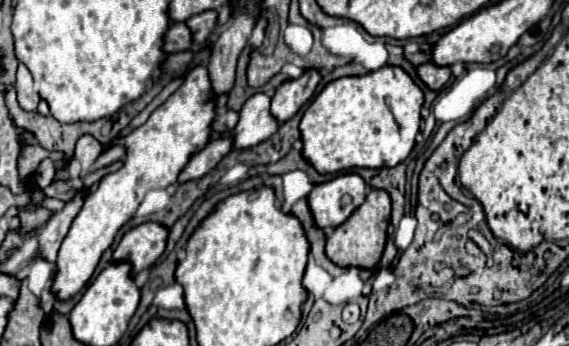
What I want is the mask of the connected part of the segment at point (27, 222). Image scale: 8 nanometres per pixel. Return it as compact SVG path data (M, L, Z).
M18 208L20 218L20 234L28 234L40 226L44 226L50 220L52 212L48 208L34 208L34 210L22 210Z

